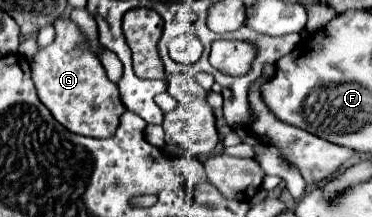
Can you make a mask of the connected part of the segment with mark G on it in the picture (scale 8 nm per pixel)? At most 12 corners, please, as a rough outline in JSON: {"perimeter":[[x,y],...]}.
{"perimeter":[[78,25],[30,59],[40,101],[106,139],[126,107]]}

